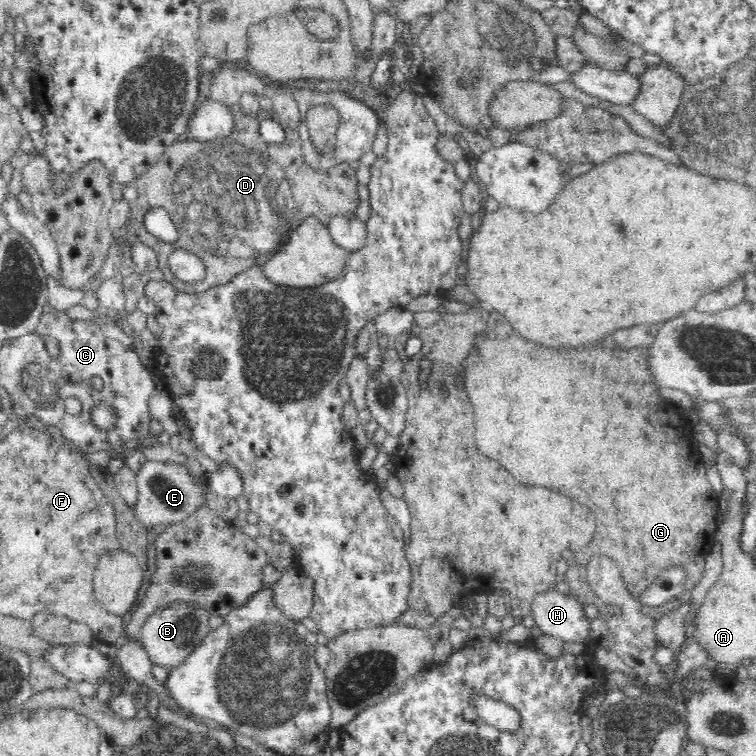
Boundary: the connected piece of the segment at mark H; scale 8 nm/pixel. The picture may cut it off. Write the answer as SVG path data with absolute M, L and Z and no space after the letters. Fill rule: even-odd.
M554 588L537 594L529 606L528 613L534 617L534 622L542 630L542 634L556 636L566 643L583 642L588 637L591 623L583 606L584 604L576 600L571 593L561 593Z

